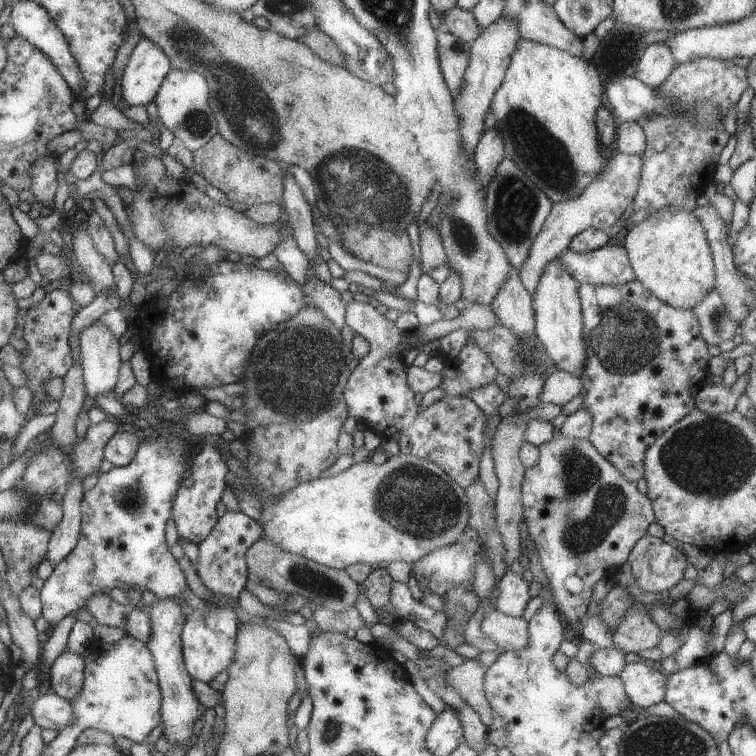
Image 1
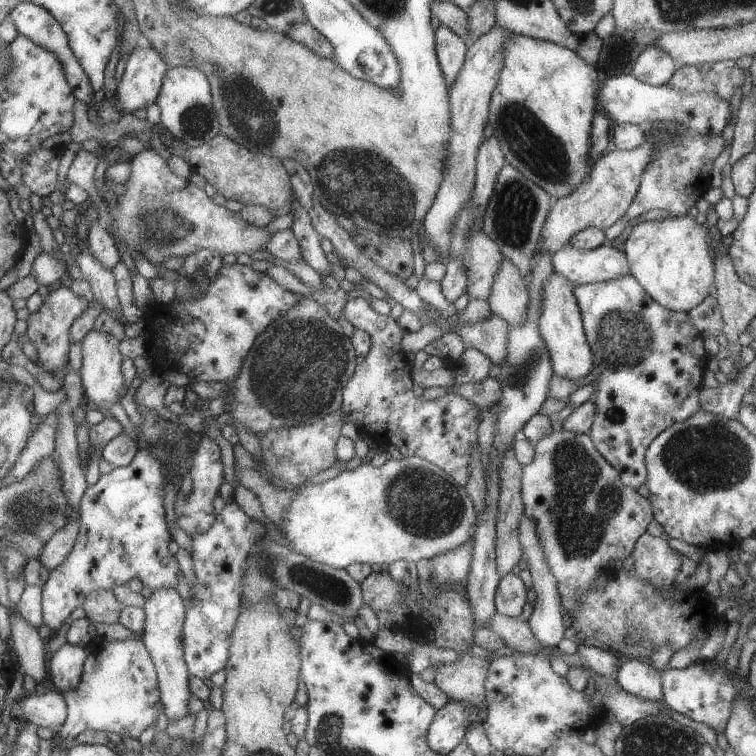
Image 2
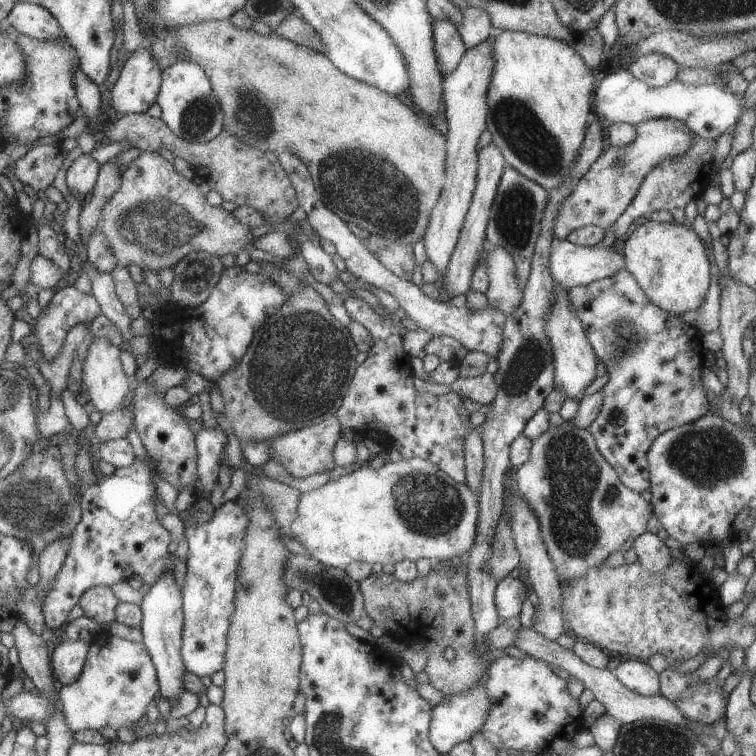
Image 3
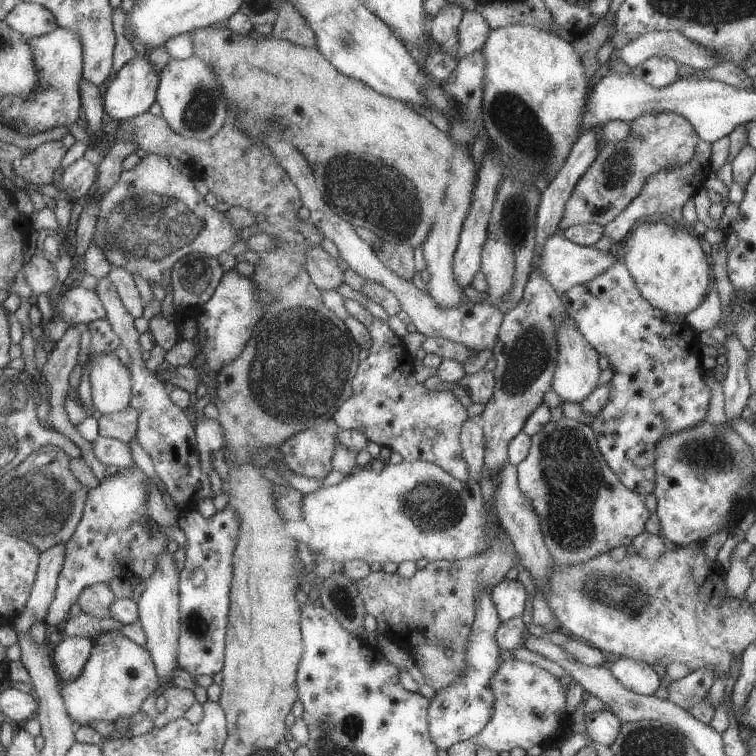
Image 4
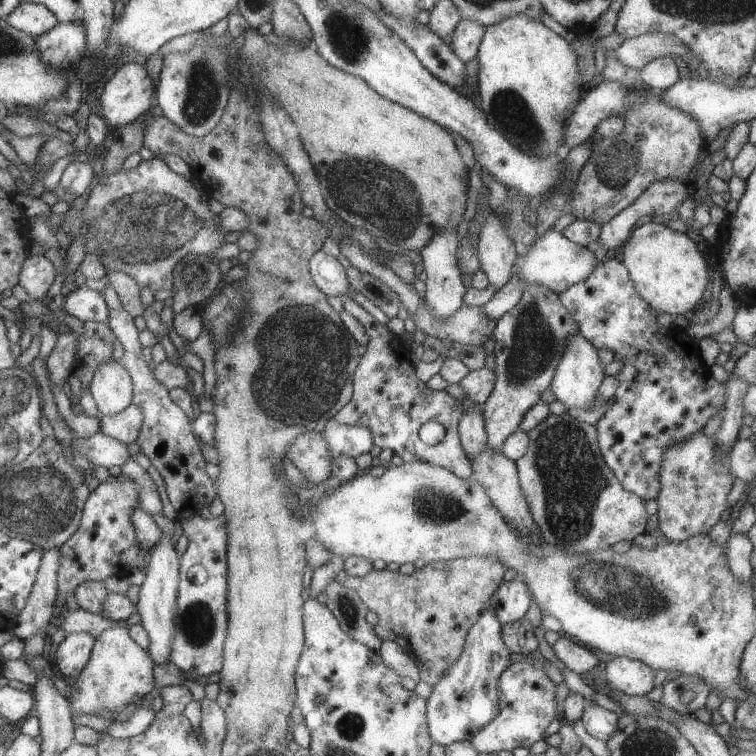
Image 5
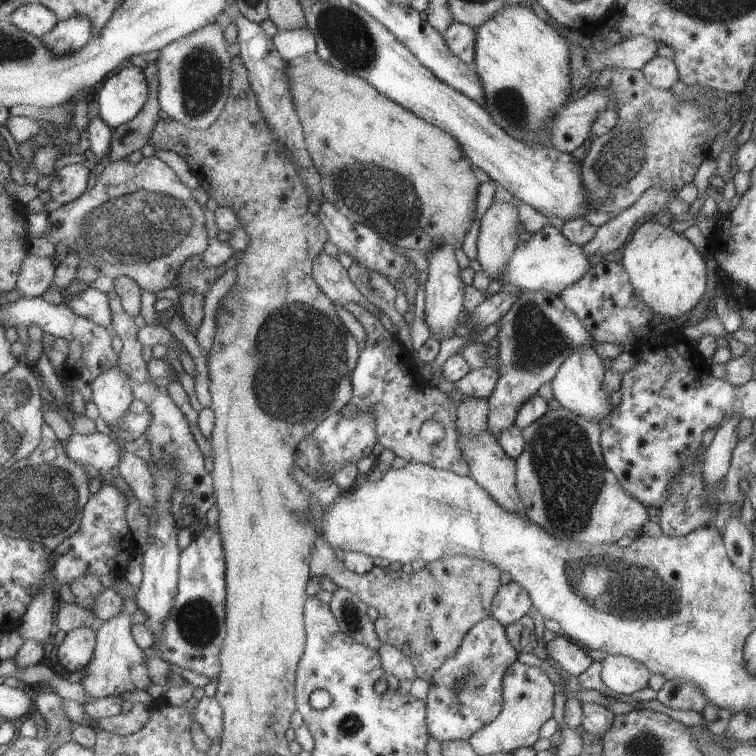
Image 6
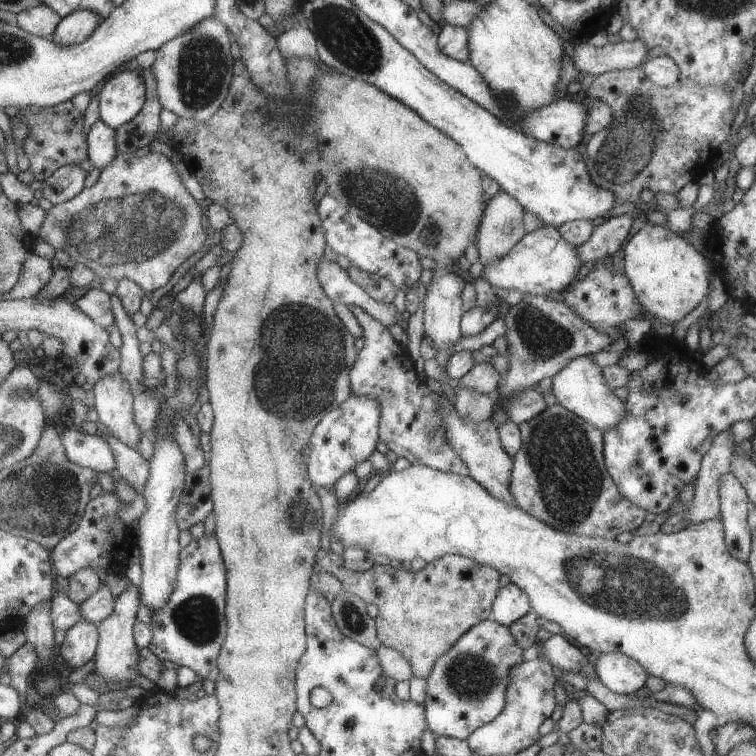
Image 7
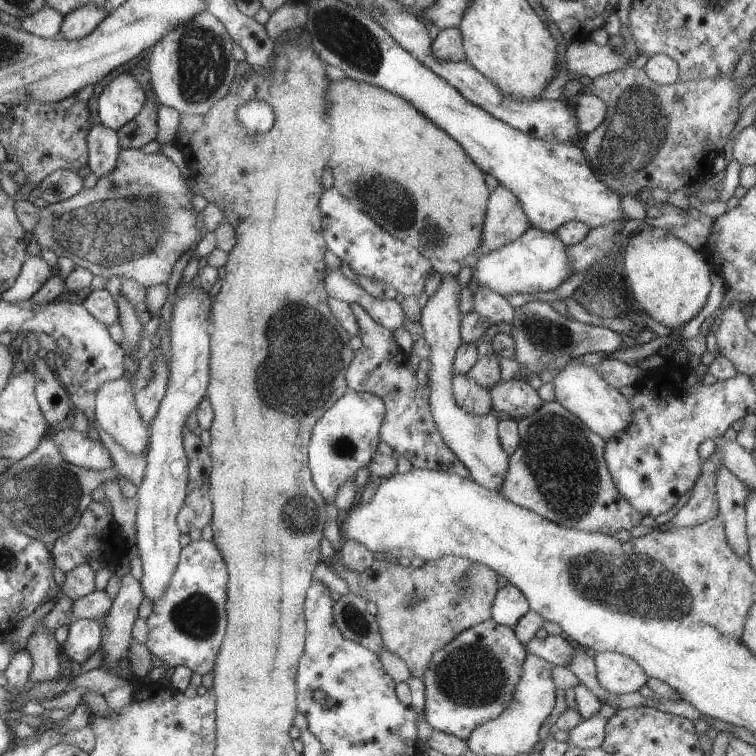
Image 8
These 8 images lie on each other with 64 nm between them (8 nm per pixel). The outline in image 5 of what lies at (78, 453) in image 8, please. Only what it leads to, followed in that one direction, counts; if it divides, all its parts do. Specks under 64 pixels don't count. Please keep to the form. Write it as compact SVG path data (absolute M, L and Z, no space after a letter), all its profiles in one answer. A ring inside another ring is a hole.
M102 433L93 434L89 438L75 436L71 445L89 462L105 469L121 467L131 456L128 445Z

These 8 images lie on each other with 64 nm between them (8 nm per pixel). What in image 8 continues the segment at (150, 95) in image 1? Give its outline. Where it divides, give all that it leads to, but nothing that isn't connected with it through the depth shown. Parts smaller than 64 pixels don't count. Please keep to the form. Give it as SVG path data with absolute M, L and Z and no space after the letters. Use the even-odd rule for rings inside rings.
M129 72L115 76L97 97L97 116L104 128L117 131L141 112L145 96Z

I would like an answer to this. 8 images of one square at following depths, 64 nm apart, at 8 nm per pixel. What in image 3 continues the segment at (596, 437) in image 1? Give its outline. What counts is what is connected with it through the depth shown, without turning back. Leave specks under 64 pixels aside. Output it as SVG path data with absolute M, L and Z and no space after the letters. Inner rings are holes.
M625 268L617 270L613 276L572 287L567 290L567 298L597 361L603 362L609 375L609 380L601 388L601 408L588 430L595 440L597 451L616 472L621 484L640 494L649 488L647 450L653 440L672 427L689 424L709 412L707 391L700 378L703 368L701 333L693 325L683 322L679 315L664 312L649 302Z

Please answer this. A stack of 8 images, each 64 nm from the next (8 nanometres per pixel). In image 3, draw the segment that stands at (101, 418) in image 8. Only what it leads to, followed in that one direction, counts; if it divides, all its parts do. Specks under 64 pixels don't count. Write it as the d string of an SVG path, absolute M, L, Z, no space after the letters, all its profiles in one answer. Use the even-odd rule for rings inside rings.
M92 338L87 354L82 362L81 381L87 386L87 407L97 410L99 413L111 413L115 409L123 407L123 399L129 392L129 378L122 370L119 359L120 349L109 344L105 338Z

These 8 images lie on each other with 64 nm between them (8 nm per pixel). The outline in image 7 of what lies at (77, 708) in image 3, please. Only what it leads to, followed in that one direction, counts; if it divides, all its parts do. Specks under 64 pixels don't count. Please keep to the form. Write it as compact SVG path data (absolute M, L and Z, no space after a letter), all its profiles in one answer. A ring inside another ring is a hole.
M131 582L126 584L125 590L119 596L114 598L115 607L113 612L97 625L99 640L93 656L95 668L93 671L97 676L101 676L103 682L131 682L139 674L139 654L137 646L133 641L132 628L136 621L136 613L139 608L138 587L133 586Z

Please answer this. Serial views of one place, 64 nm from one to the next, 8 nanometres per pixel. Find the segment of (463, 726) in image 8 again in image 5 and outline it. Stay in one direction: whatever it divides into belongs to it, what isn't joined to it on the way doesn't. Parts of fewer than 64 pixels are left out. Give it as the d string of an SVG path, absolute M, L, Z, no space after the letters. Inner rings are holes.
M490 607L481 610L465 636L459 659L432 687L426 699L426 724L433 743L444 748L458 741L471 741L498 714L497 680L509 665L511 654L502 644L501 626Z

